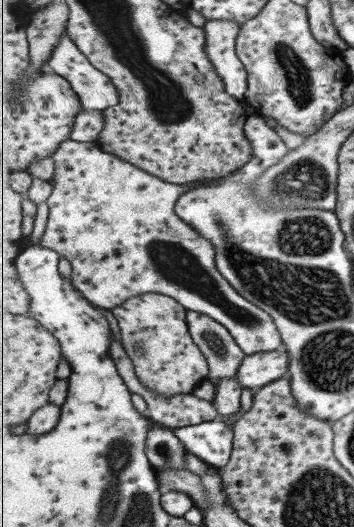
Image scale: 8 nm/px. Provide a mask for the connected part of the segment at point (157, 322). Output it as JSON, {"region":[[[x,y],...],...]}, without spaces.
{"region":[[[144,294],[111,310],[118,321],[121,341],[133,359],[137,377],[156,394],[166,397],[192,393],[211,372],[210,363],[189,331],[188,310],[172,296]]]}

